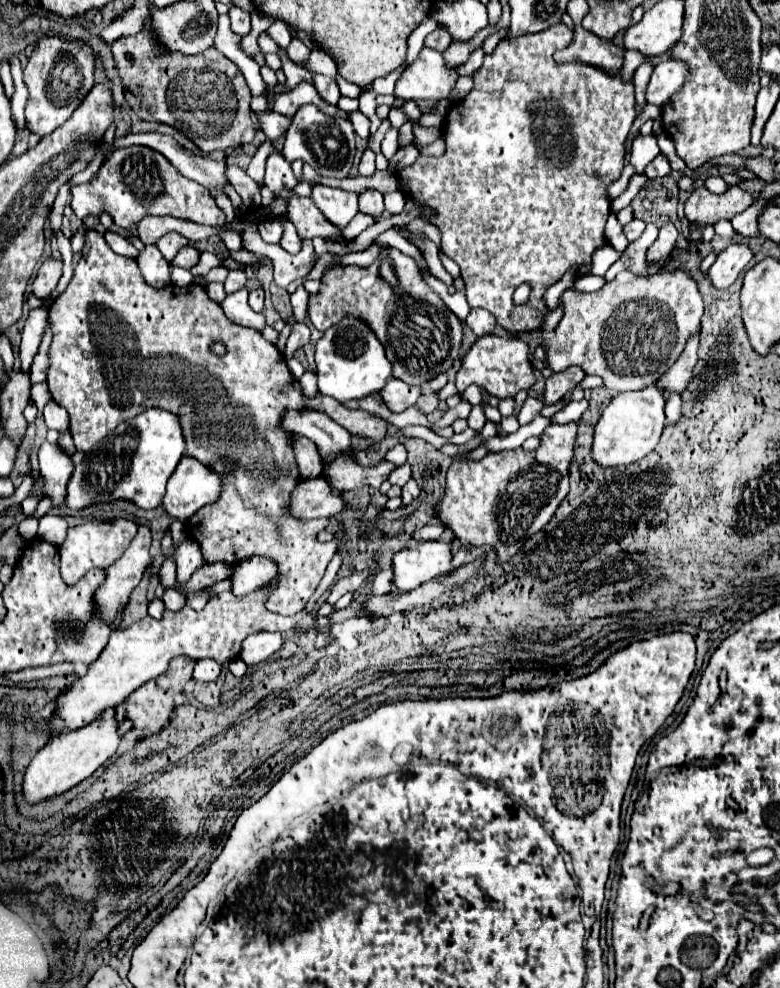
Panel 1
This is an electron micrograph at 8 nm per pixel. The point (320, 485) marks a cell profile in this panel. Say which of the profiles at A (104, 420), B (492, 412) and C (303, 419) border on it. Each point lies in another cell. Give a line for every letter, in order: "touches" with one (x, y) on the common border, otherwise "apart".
A: touches (295, 516)
B: apart
C: apart

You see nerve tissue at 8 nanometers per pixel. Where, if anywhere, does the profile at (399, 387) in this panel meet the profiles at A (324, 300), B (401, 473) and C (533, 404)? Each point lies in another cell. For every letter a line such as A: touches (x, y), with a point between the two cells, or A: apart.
A: touches (407, 382)
B: apart
C: apart

